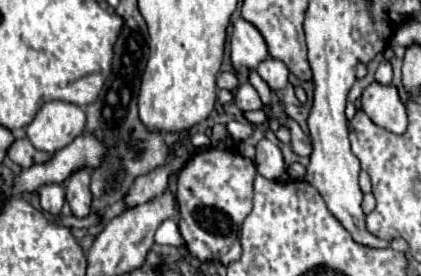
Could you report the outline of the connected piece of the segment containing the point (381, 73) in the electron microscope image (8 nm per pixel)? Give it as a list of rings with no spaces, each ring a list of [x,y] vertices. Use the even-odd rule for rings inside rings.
[[[386,59],[380,63],[380,67],[376,69],[376,81],[378,83],[384,83],[384,85],[391,84],[393,80],[393,70],[391,63],[388,63]]]

